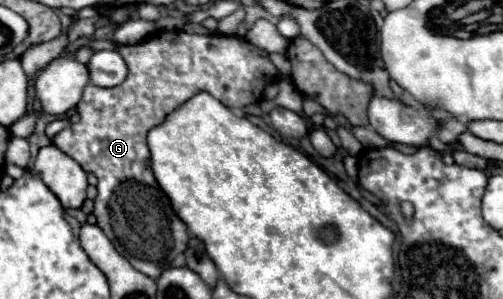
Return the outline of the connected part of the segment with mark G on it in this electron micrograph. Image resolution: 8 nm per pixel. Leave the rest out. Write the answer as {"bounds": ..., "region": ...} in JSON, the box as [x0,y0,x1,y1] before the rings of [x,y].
{"bounds":[52,31,278,279],"region":[[[158,31],[150,39],[140,41],[136,45],[116,47],[116,43],[112,41],[94,39],[90,47],[116,49],[128,65],[128,77],[122,85],[110,87],[110,89],[86,85],[84,95],[78,103],[80,121],[64,127],[52,139],[52,143],[58,145],[66,155],[76,159],[86,173],[94,173],[98,177],[98,185],[96,185],[98,195],[94,199],[94,215],[98,219],[98,227],[108,235],[108,239],[112,239],[114,247],[132,263],[132,267],[156,279],[160,271],[164,271],[164,267],[184,265],[182,251],[188,243],[188,227],[174,213],[170,199],[160,189],[150,169],[150,151],[146,145],[146,133],[152,127],[164,123],[164,119],[172,111],[176,111],[180,105],[184,105],[190,97],[194,97],[200,91],[210,93],[222,105],[230,109],[258,103],[262,99],[266,85],[276,81],[278,69],[274,67],[274,63],[270,61],[270,55],[264,49],[252,45],[246,39],[228,37],[228,35],[196,35],[196,33],[186,33],[186,31]]]}

